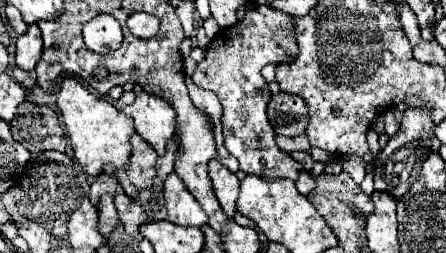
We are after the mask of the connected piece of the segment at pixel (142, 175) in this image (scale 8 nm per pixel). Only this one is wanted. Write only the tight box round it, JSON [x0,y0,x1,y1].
[115,134,157,198]

